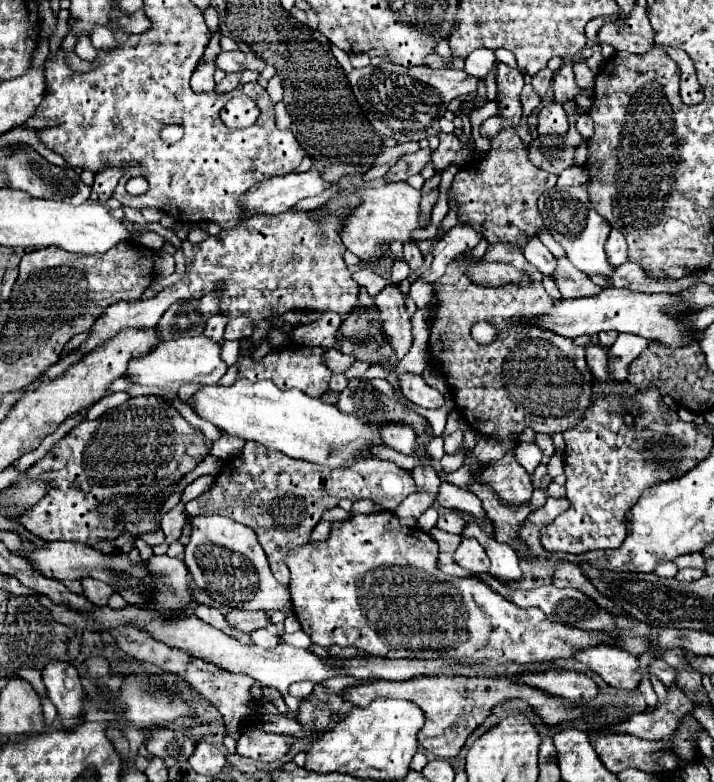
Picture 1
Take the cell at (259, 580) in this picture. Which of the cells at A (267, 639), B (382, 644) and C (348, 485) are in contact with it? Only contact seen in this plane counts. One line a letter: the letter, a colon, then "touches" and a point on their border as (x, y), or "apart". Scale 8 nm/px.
A: apart
B: touches (290, 595)
C: touches (256, 538)

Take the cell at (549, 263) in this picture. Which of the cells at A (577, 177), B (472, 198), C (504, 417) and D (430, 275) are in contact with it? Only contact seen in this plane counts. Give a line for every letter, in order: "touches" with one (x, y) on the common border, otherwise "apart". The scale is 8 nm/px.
A: apart
B: touches (527, 241)
C: touches (531, 263)
D: apart

